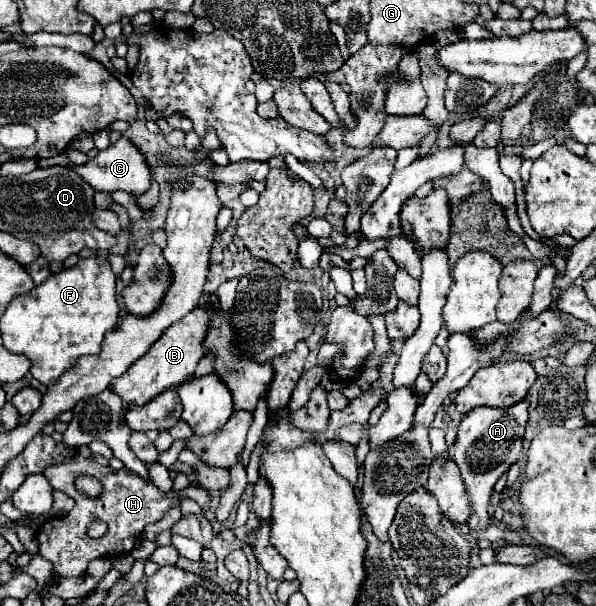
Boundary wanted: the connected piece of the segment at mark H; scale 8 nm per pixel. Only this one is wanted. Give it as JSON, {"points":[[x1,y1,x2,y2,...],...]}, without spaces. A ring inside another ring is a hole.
{"points":[[77,458,75,462,65,462,63,466,51,466,51,470,45,470,43,474,53,488,63,490,65,494,69,494,75,500,75,506,69,514,45,520,37,532,39,554,53,562,55,576,83,576,87,570,87,564,93,558,99,558,99,556,109,558,109,556,117,556,121,552,123,554,131,552,135,542,141,538,143,528,151,522,161,520,161,516,167,512,167,508,171,508,175,504,175,500,181,502,183,498,193,498,195,502,199,502,199,506,205,506,211,500,209,492,197,484,187,486,181,494,177,494,173,490,169,494,165,494,165,492,159,492,159,488,155,484,147,484,141,476,131,474,131,470,127,470,127,468,115,472,109,466,101,466,99,462,95,462,91,458],[79,474,95,476,103,484,103,496,99,500,89,500,75,490,75,476,79,476],[95,520,103,520,109,524,109,532,99,540,93,540,87,536,87,526]]}

